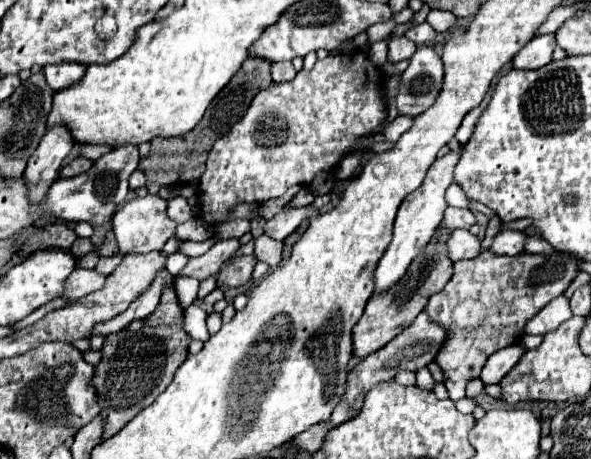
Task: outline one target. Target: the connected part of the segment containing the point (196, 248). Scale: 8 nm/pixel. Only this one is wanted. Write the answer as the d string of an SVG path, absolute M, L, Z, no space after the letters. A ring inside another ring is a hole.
M210 237L210 239L206 239L204 243L182 243L180 247L178 247L178 251L180 253L188 253L190 257L196 257L196 255L202 255L206 249L210 249L212 245L216 243L216 239L214 237Z

